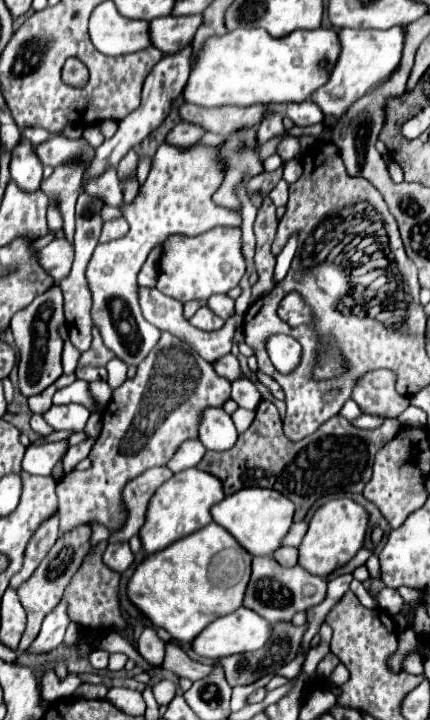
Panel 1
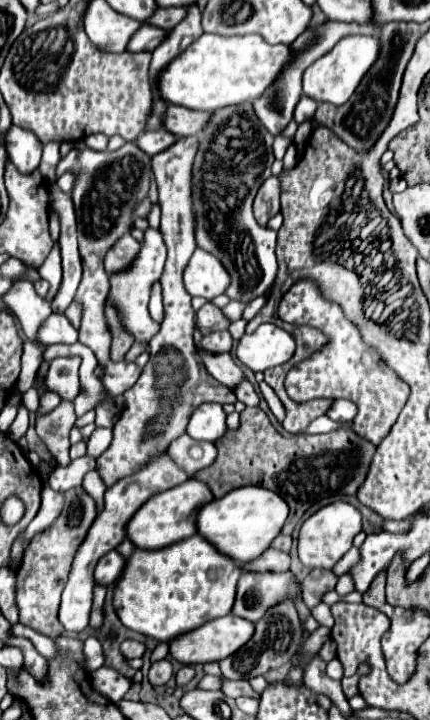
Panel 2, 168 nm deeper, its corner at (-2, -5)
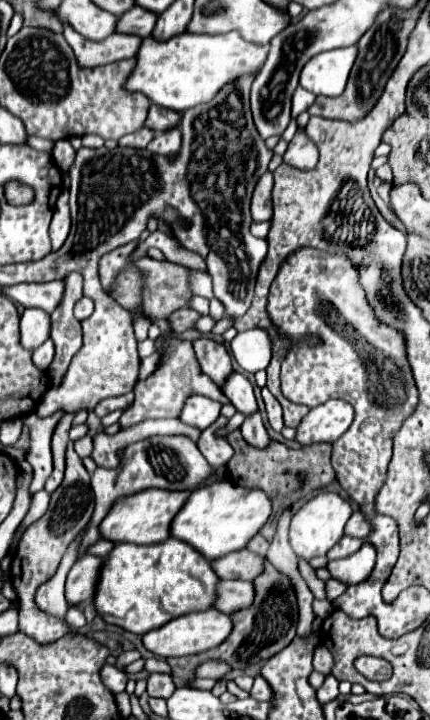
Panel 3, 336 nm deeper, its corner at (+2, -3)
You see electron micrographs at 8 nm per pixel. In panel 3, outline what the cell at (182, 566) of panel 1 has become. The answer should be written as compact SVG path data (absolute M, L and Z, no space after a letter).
M169 537L159 545L117 543L103 559L93 601L105 623L145 635L175 617L209 609L215 601L217 583L219 579L209 561L179 539Z

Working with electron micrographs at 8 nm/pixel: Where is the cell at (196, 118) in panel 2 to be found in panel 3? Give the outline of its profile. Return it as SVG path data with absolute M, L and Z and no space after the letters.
M151 105L149 107L149 113L147 113L147 121L145 121L145 127L149 127L151 131L167 131L171 127L177 127L181 121L181 115L171 111L171 109L163 109L159 105Z

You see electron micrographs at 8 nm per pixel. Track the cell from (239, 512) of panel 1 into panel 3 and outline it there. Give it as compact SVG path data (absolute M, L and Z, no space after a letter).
M217 481L191 491L183 509L171 521L171 537L185 541L205 559L213 561L227 553L243 549L249 539L259 533L271 515L271 501L259 489L235 487L231 481Z

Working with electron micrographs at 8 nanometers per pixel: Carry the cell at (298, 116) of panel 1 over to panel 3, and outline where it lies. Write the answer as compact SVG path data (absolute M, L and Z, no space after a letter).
M297 87L295 93L293 93L293 111L291 111L291 115L297 117L299 113L307 111L313 101L315 101L315 95L313 95L313 93L305 91L303 87Z

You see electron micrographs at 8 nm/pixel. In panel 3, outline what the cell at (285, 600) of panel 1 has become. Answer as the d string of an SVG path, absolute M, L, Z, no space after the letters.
M221 581L213 607L221 613L233 613L253 603L253 585L249 581Z

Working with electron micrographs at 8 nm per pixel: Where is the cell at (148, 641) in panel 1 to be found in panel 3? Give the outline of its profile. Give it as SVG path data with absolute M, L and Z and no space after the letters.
M151 673L151 677L147 679L147 693L151 697L161 697L161 699L169 699L171 693L175 691L175 683L169 675L161 675L161 673Z

